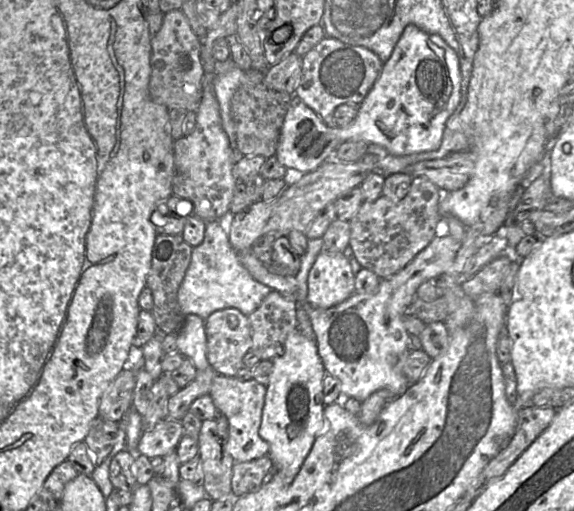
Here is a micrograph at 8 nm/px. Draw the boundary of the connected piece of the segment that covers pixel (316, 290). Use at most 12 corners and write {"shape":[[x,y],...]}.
{"shape":[[322,249],[308,274],[308,303],[335,306],[355,292],[343,252]]}

